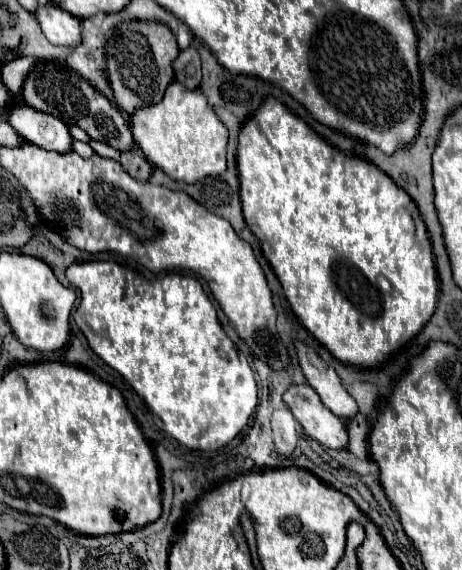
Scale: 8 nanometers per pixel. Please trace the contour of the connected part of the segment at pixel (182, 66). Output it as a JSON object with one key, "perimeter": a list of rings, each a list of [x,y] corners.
{"perimeter":[[[186,48],[174,62],[174,80],[184,84],[186,88],[196,88],[202,78],[200,56],[194,48]]]}

